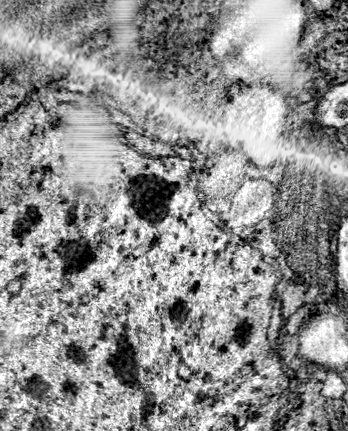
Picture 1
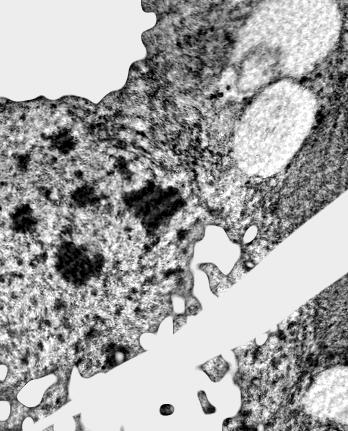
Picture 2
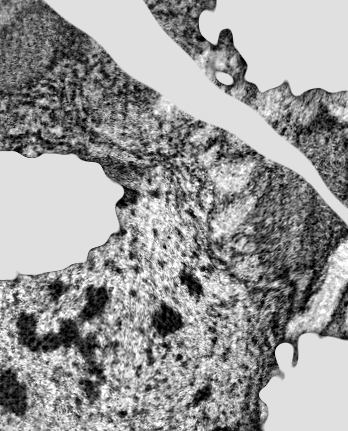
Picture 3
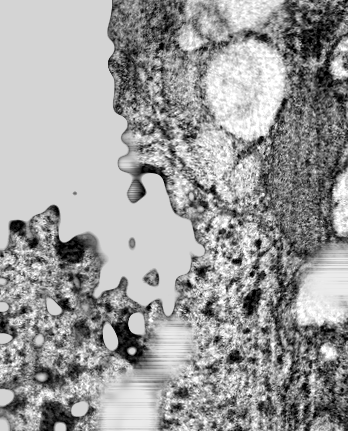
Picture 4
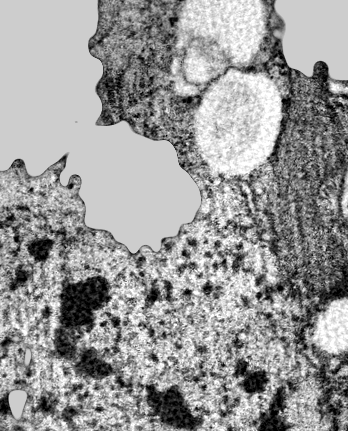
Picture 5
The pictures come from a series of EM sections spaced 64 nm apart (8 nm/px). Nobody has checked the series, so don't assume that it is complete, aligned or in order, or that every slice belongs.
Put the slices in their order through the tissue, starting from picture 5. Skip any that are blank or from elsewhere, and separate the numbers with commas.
5, 2, 4, 1, 3

